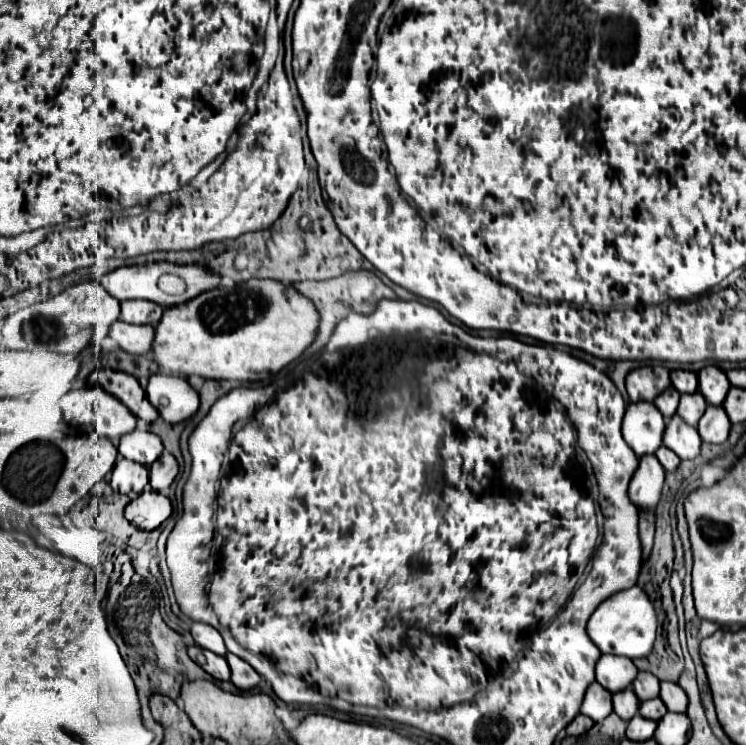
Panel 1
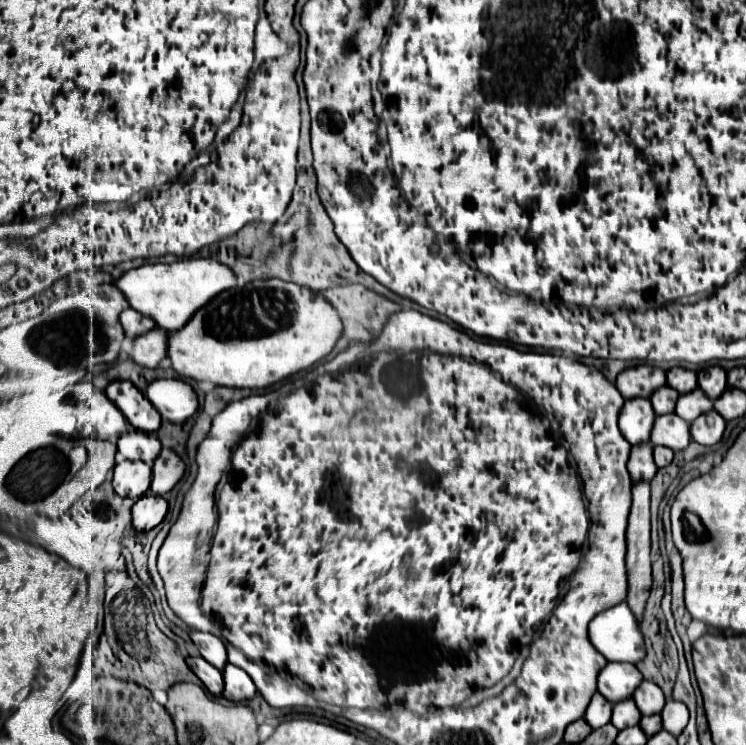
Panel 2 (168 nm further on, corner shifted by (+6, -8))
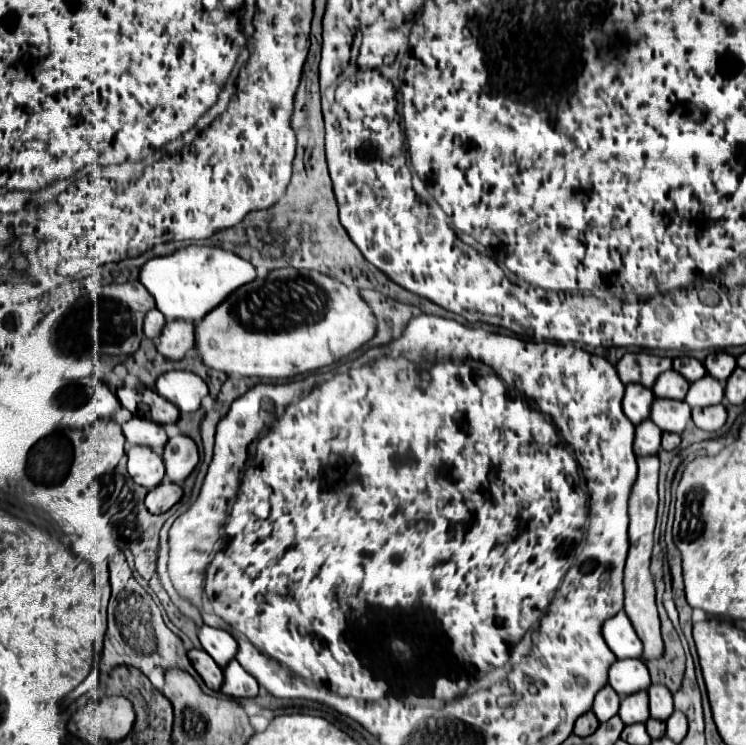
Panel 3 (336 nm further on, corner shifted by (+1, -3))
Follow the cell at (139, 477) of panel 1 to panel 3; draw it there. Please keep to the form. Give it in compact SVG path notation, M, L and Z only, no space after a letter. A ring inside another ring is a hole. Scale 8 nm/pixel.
M131 447L127 455L129 455L127 469L135 483L147 489L153 489L163 481L165 465L161 455L157 455L155 451L149 451L149 447Z

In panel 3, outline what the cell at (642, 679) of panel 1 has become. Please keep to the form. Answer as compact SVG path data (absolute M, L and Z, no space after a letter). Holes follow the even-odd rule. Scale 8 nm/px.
M651 685L647 689L649 693L649 705L651 705L651 717L667 721L669 715L673 713L673 697L667 687L661 685Z

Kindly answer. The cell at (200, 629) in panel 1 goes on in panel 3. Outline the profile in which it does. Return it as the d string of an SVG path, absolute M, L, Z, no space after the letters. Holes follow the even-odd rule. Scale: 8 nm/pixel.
M203 625L199 629L199 641L201 641L203 649L215 659L215 663L219 663L221 669L237 653L237 641L231 637L231 633L223 631L223 629L215 629L215 627Z

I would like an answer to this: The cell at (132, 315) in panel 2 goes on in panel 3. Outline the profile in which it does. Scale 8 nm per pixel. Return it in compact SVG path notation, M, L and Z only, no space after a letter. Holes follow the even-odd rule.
M153 309L153 311L149 311L149 313L145 315L145 325L143 325L145 337L149 337L149 339L157 339L157 337L161 335L163 327L165 327L165 317L161 315L161 311Z

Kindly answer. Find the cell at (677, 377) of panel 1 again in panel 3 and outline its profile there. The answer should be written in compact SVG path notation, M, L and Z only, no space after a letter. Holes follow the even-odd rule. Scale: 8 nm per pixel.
M677 357L677 359L673 359L673 369L679 371L689 383L693 383L693 381L707 375L703 363L697 361L695 357Z

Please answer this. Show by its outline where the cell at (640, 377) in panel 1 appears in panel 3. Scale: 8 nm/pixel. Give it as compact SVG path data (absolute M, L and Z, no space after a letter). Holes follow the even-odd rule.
M625 353L617 363L619 379L625 385L639 383L647 389L651 389L655 379L669 369L671 369L669 357L657 357L651 353Z

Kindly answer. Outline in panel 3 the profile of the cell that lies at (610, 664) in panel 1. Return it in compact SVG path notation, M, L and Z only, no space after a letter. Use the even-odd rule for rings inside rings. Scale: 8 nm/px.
M623 659L615 661L609 669L609 685L621 695L627 697L651 685L647 665L641 659Z

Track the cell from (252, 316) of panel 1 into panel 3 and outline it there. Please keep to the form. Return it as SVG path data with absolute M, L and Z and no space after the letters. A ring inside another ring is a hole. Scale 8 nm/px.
M275 269L271 271L265 279L255 279L243 287L239 287L235 293L231 293L219 307L215 307L211 313L205 315L205 319L201 323L197 323L197 351L203 359L203 363L211 369L223 371L227 375L243 375L243 377L269 377L269 379L287 379L287 377L295 377L299 373L307 373L307 371L315 371L327 365L337 363L339 359L351 355L353 351L357 351L361 345L365 345L369 339L373 339L373 333L377 331L377 319L373 319L373 311L369 311L369 305L361 299L359 289L355 287L347 287L343 283L337 283L335 279L329 279L327 275L321 275L319 271L307 271L307 269Z

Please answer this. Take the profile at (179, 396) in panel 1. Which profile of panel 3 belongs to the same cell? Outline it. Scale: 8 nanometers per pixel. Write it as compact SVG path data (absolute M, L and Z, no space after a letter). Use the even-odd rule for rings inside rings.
M169 371L157 379L155 387L161 397L169 399L183 413L197 411L201 399L209 393L205 381L189 371Z

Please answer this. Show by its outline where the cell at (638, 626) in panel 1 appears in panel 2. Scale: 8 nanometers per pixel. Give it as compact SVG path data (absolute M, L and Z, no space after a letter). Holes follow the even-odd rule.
M620 602L590 622L588 636L592 646L608 662L640 662L644 658L644 636L634 612Z

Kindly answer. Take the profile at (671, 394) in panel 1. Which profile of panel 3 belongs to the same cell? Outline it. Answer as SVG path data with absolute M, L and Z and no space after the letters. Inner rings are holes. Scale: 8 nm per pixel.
M673 369L661 373L657 383L653 385L655 397L661 397L661 399L677 399L677 401L681 401L681 399L685 399L687 391L689 391L689 381L681 373L677 373Z

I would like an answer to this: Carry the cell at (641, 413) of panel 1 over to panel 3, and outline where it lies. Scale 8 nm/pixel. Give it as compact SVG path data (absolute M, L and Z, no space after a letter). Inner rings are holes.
M635 383L629 385L625 389L625 397L623 397L623 411L625 415L631 419L633 425L639 425L641 421L649 419L651 413L651 403L653 403L655 395L651 389L645 387L637 387Z

